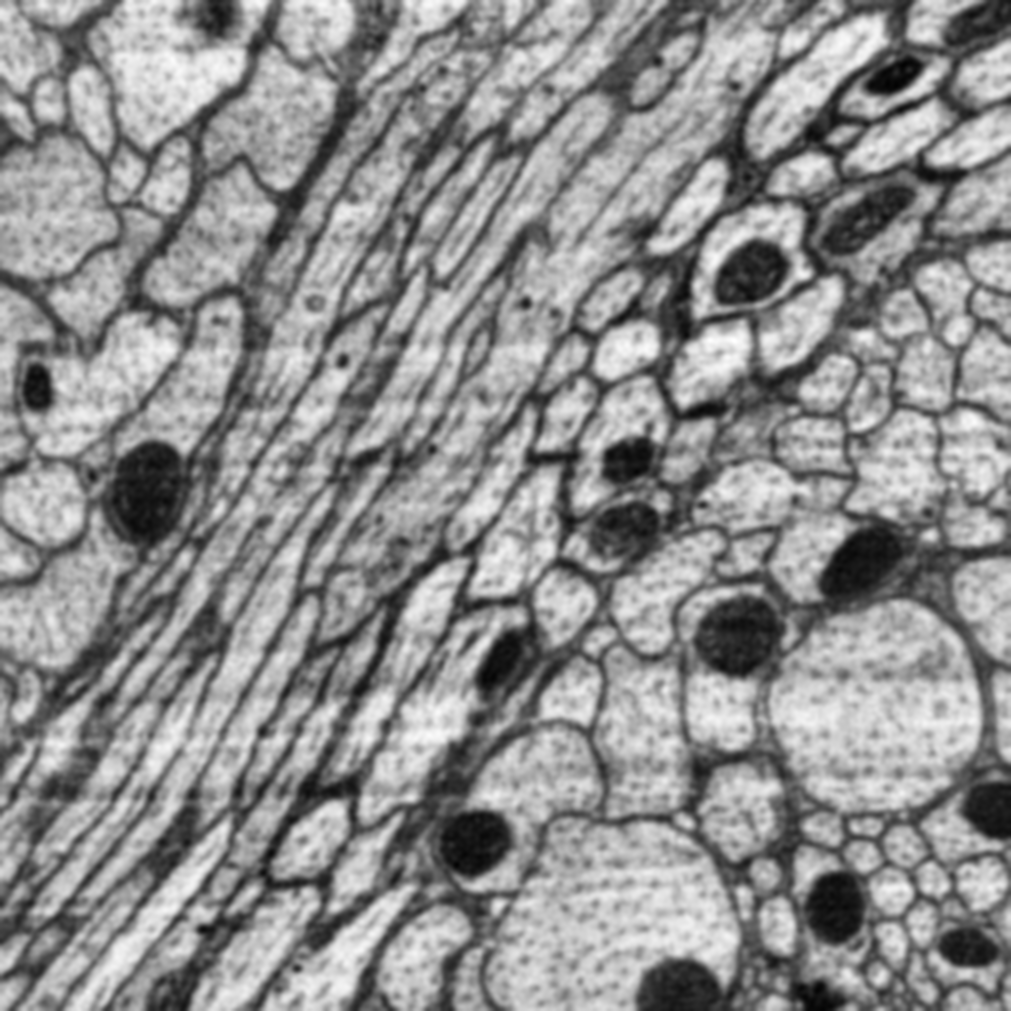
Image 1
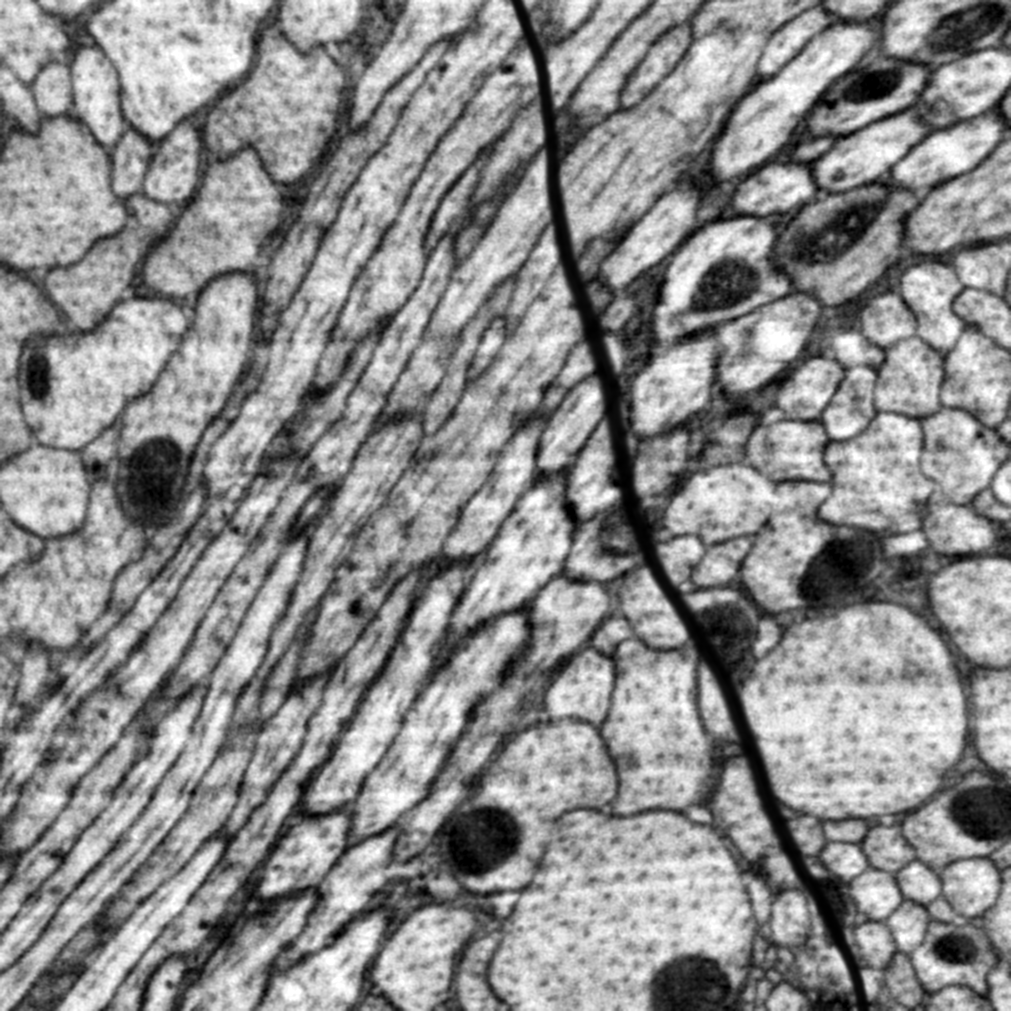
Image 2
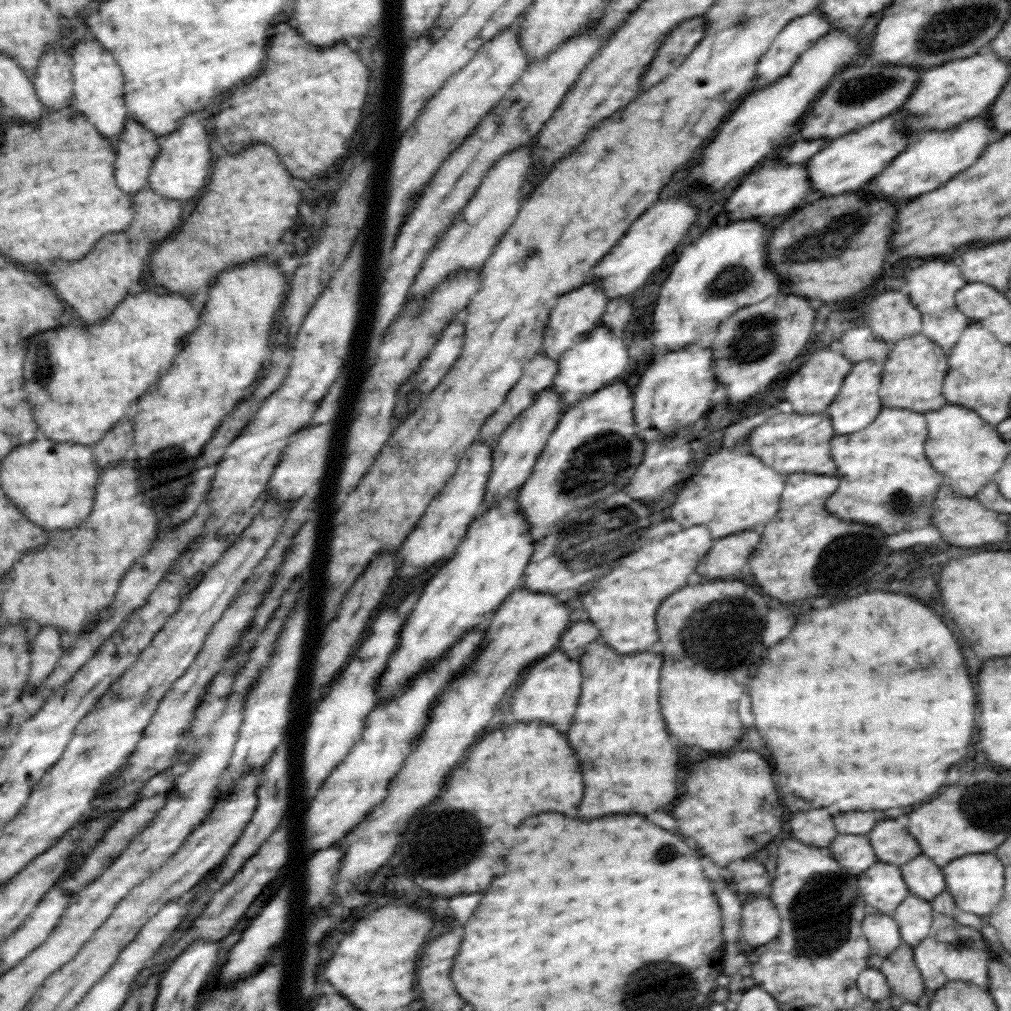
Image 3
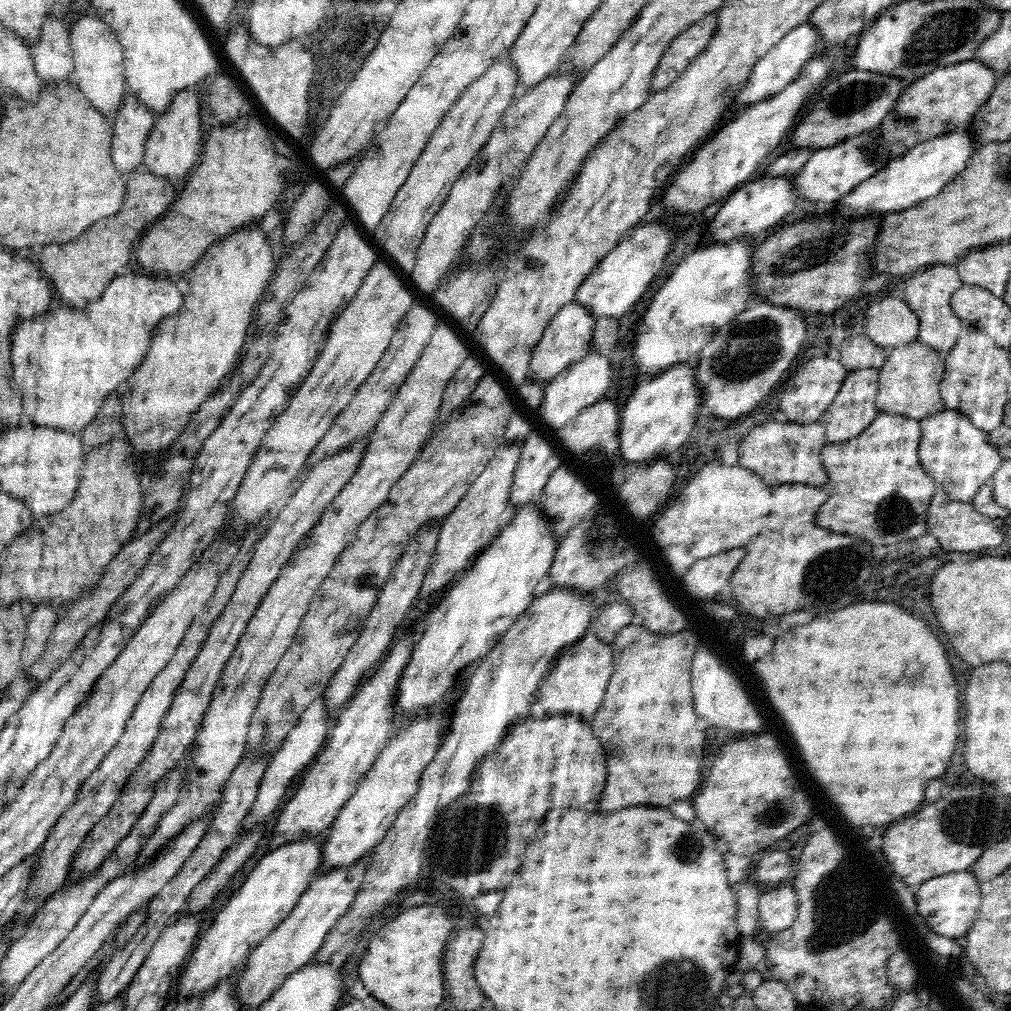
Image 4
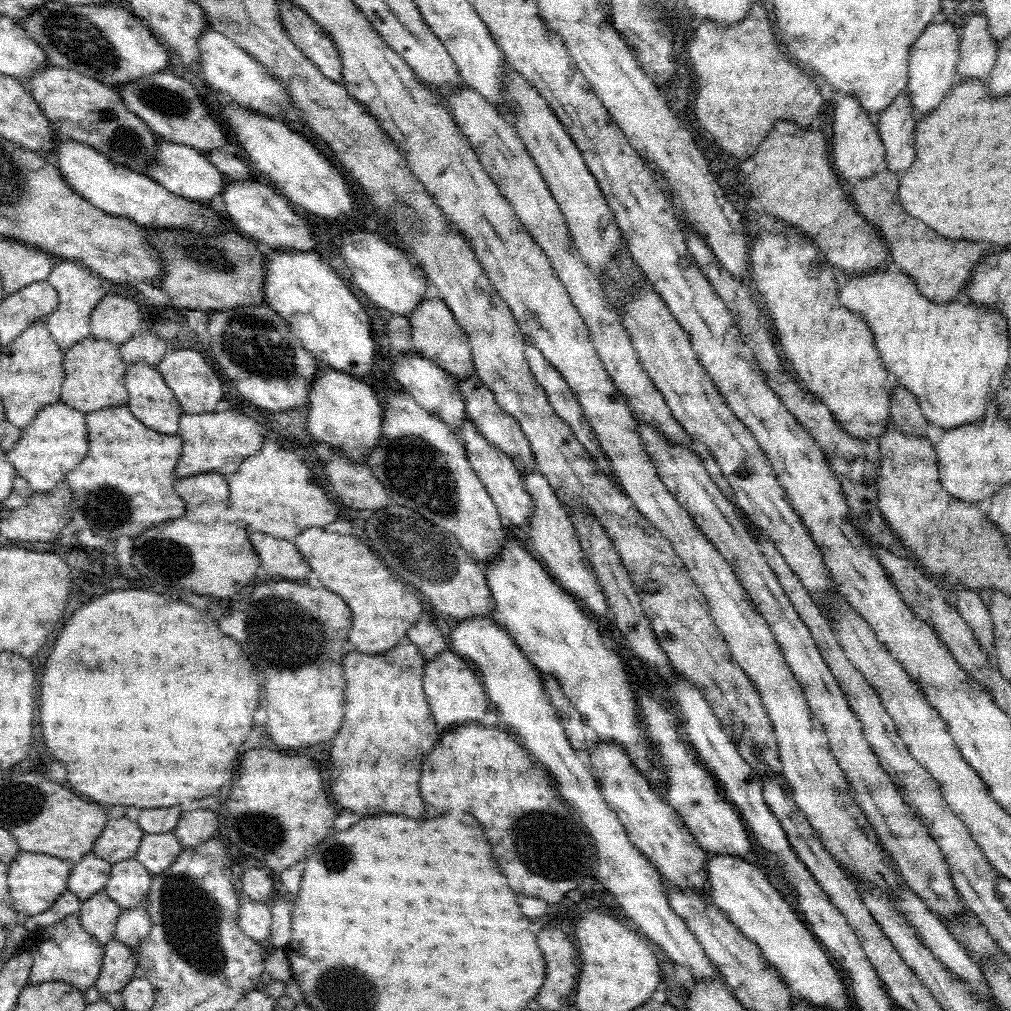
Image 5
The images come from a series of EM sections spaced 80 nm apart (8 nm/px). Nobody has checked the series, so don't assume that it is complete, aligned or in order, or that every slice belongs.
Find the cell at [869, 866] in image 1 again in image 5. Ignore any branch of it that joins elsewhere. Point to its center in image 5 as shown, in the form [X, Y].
[156, 852]

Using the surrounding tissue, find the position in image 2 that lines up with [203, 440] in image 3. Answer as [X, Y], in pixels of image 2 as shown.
[187, 436]

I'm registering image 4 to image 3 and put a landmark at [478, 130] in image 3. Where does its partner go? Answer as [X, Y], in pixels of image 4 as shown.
[488, 142]

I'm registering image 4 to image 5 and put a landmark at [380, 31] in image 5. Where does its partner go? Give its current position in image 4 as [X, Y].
[620, 39]

